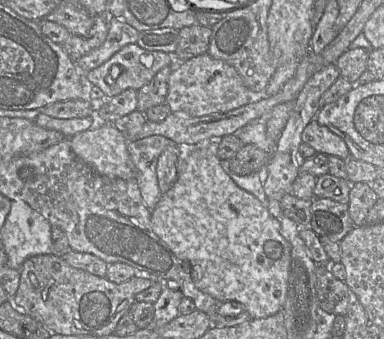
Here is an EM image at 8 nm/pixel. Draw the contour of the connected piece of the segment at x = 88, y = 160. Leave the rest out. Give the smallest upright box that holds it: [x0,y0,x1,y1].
[66,124,137,180]

